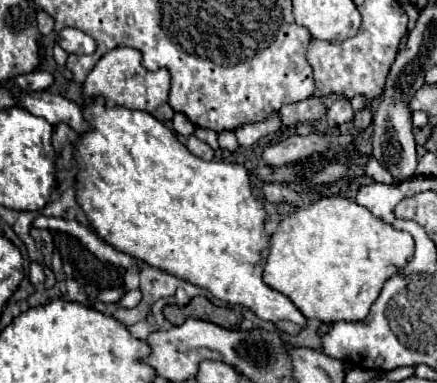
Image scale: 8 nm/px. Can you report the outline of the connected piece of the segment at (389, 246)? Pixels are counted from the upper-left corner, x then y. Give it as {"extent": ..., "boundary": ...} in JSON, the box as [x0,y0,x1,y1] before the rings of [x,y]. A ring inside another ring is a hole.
{"extent":[264,195,414,321],"boundary":[[[340,195],[321,198],[286,215],[272,235],[264,283],[284,293],[306,319],[364,321],[382,285],[408,265],[414,239]]]}

